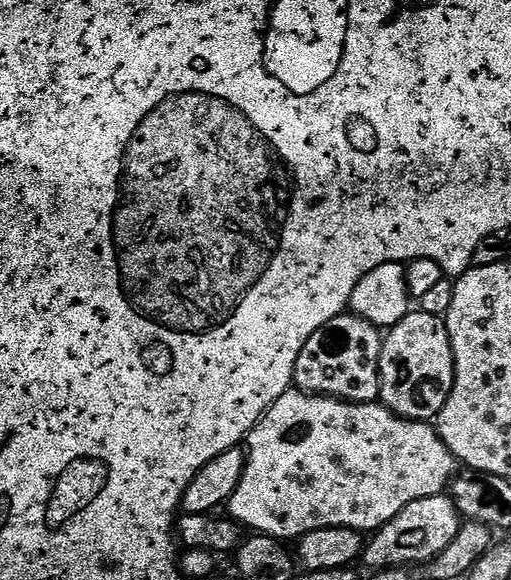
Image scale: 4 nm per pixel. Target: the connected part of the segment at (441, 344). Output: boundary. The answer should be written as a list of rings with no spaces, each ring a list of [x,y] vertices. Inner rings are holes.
[[[412,311],[399,325],[385,334],[378,370],[382,376],[381,404],[398,417],[407,417],[409,421],[433,422],[444,403],[448,403],[448,395],[454,386],[454,356],[445,320],[436,315]]]

